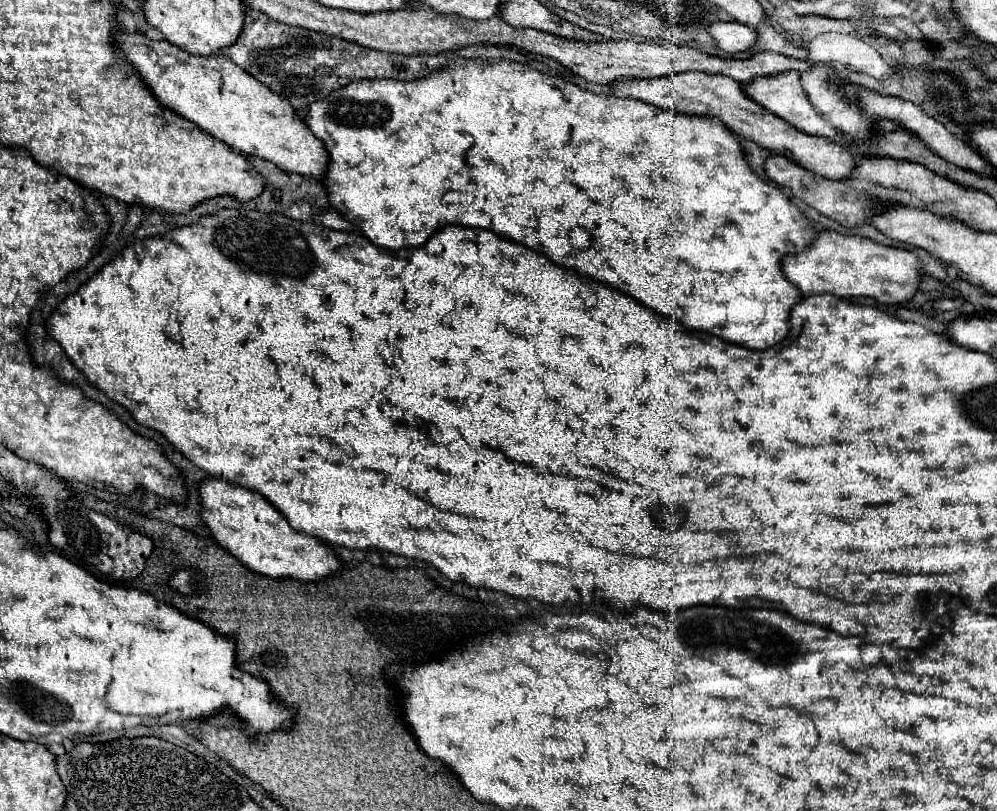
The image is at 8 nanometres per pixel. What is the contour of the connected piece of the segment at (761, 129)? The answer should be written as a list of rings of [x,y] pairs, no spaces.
[[[688,71],[688,73],[676,73],[668,77],[658,79],[634,79],[634,81],[620,81],[614,85],[616,97],[632,97],[646,103],[652,103],[656,107],[674,109],[682,115],[704,115],[704,117],[718,117],[734,135],[740,135],[744,139],[750,139],[758,143],[760,147],[780,153],[792,161],[800,161],[802,167],[824,175],[828,179],[844,179],[856,165],[856,157],[848,153],[838,143],[832,143],[824,137],[806,135],[792,125],[788,125],[784,119],[776,117],[774,113],[760,107],[756,101],[752,101],[740,83],[736,83],[730,77],[724,75],[708,75],[702,71]]]

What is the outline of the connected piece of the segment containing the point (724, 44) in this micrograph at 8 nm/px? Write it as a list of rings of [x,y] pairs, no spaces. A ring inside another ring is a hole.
[[[712,23],[708,33],[718,49],[726,53],[740,53],[756,45],[756,31],[740,23]]]

